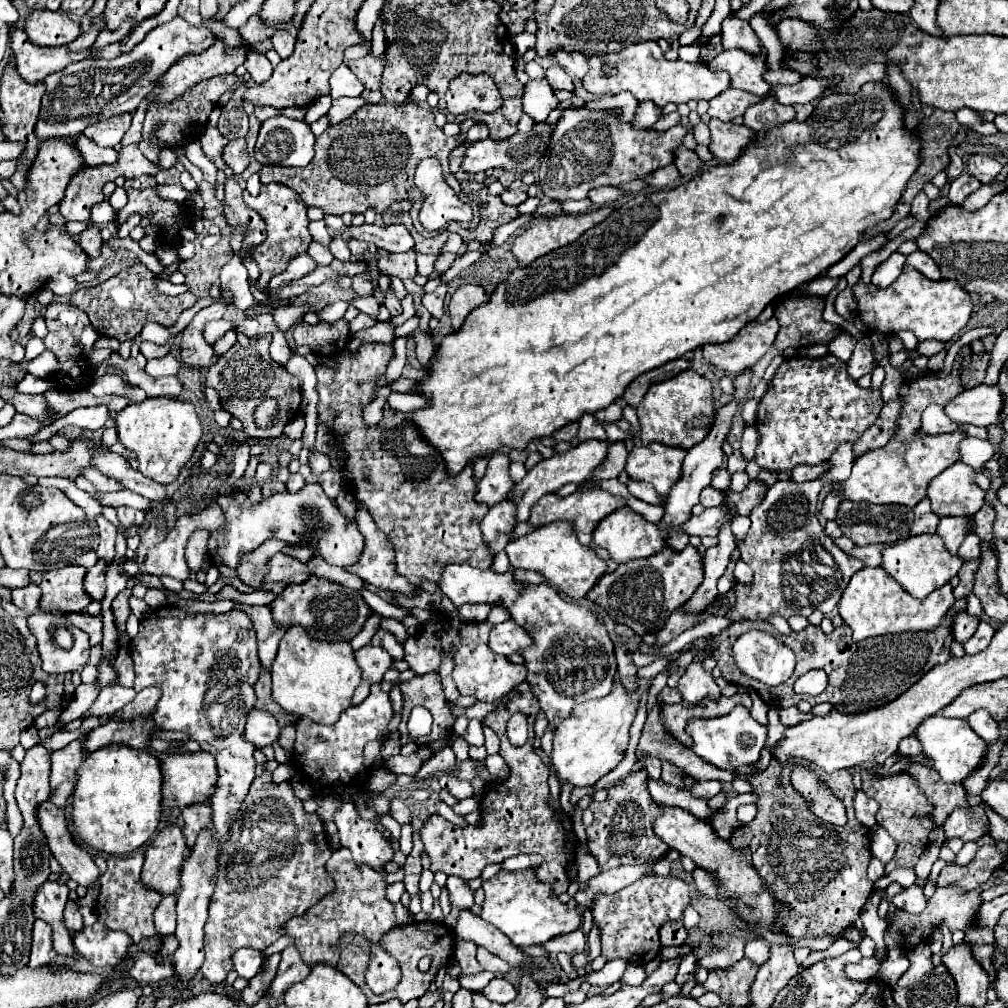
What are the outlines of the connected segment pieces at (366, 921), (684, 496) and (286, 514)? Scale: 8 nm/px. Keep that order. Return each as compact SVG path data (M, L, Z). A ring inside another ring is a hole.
M336 850L326 862L328 874L334 878L334 890L330 896L324 896L318 904L314 904L304 916L288 920L282 930L284 936L294 938L294 946L300 952L304 964L324 962L328 966L336 966L340 956L340 938L348 932L358 934L370 942L370 962L366 968L366 984L374 994L390 992L398 986L400 972L398 962L382 948L382 938L396 926L394 904L386 898L386 872L376 870L368 864L356 864L350 856L350 850Z
M746 368L744 372L740 372L740 374L734 378L734 394L732 394L732 400L730 400L728 404L724 404L724 406L720 406L720 408L716 410L714 424L712 424L712 428L710 428L710 432L708 432L708 436L706 436L700 444L692 446L692 448L688 450L686 458L684 458L684 466L682 466L682 480L678 480L678 484L674 484L674 488L670 490L668 500L666 500L666 504L664 504L666 514L664 514L664 518L660 520L662 528L666 528L666 530L670 532L666 542L668 542L668 546L670 546L670 548L674 548L674 550L688 546L688 536L686 536L684 532L680 532L680 524L684 524L684 522L690 518L690 510L692 510L692 506L694 506L694 504L698 504L698 496L700 496L702 488L710 486L710 476L712 476L712 472L722 464L722 458L724 458L722 442L726 440L726 436L728 436L728 432L730 432L732 418L734 418L734 414L738 412L738 404L742 404L742 402L746 400L746 396L748 396L750 380L752 380L752 370L750 370L750 368Z
M306 484L296 494L290 494L290 498L280 498L280 494L264 498L258 506L250 504L244 490L234 490L232 494L218 496L216 502L222 506L226 516L226 526L220 532L212 532L208 540L208 556L212 564L238 568L242 556L254 552L258 546L264 544L268 538L278 538L290 544L306 542L312 546L322 558L326 558L334 566L352 566L358 562L358 556L362 554L362 534L358 532L354 522L348 522L332 504L332 500L324 494L320 484Z

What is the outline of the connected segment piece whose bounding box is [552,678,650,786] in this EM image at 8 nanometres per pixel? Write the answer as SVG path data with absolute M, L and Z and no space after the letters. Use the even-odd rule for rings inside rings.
M638 678L638 688L628 692L620 680L614 682L612 692L598 700L586 700L578 704L572 714L556 728L552 764L556 766L556 776L570 782L572 786L592 786L604 774L614 770L624 758L628 746L628 732L638 712L638 702L648 690L648 678Z

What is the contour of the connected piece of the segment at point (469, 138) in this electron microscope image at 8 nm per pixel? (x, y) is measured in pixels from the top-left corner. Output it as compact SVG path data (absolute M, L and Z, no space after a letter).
M474 124L468 132L466 132L466 144L468 142L478 142L478 140L486 140L488 138L488 128L484 124Z

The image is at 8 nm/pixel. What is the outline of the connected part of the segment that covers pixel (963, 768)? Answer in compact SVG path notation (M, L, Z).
M928 716L914 732L916 740L922 744L922 754L932 760L932 768L940 774L944 782L962 782L970 772L974 772L984 756L986 742L972 732L966 720L944 718L944 716Z

